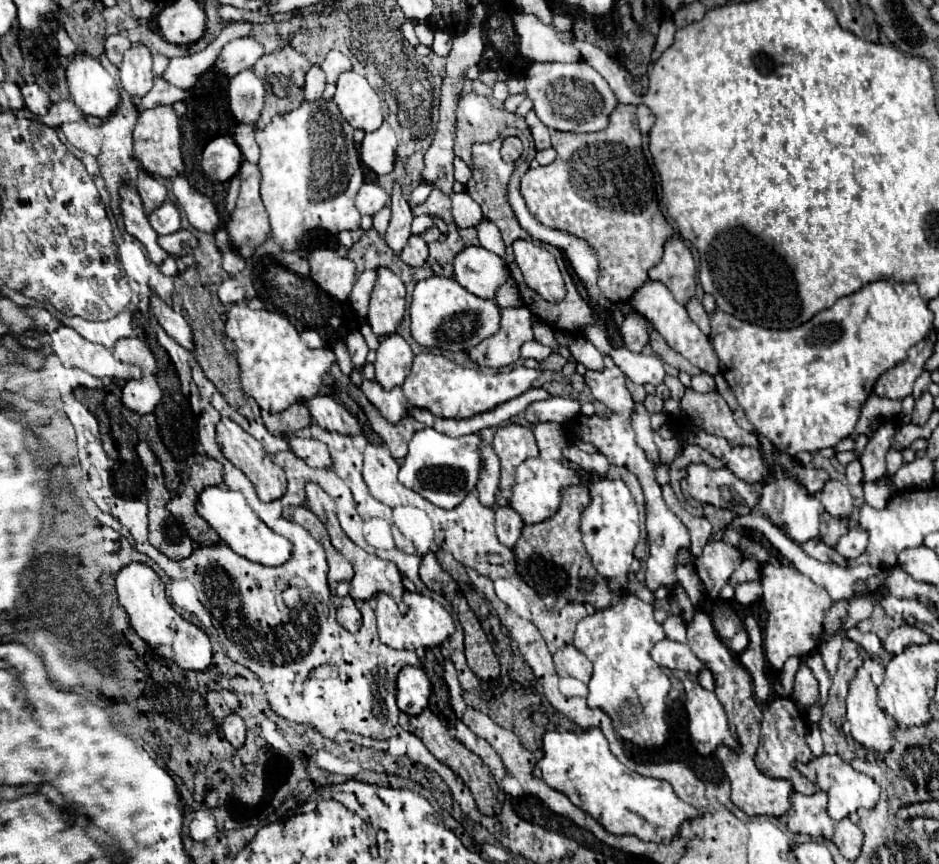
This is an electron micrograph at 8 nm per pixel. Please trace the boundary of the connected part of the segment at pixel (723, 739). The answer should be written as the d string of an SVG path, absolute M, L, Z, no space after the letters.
M684 679L686 689L686 713L688 713L688 731L692 745L702 753L710 755L718 745L728 745L736 749L736 739L730 733L728 717L712 691L700 687L698 681Z

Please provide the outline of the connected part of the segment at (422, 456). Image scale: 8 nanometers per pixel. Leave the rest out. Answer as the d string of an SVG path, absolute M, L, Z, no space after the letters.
M424 427L416 431L408 443L408 455L400 465L398 481L430 503L442 509L452 509L476 487L480 473L480 447L482 439L474 433L452 439L434 431L432 427Z

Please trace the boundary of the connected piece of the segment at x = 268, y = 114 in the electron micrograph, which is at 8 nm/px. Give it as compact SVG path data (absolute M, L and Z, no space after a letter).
M284 45L284 47L280 47L280 49L276 49L276 51L268 53L268 55L262 55L256 61L254 73L264 81L264 87L266 87L266 103L264 103L262 117L256 123L256 127L262 129L264 125L270 123L270 119L274 115L288 113L288 111L296 109L302 103L302 99L304 99L304 93L302 93L302 89L304 89L304 75L306 75L306 71L310 67L312 67L310 61L302 53L298 53L292 45Z

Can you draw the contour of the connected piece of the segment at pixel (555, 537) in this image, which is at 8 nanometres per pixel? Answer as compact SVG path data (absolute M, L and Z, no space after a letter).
M570 487L564 493L560 511L536 525L524 525L518 543L514 545L514 555L518 563L518 571L534 585L538 593L548 593L556 597L564 597L576 603L592 603L596 609L606 609L612 603L612 591L604 577L594 569L582 539L580 539L580 515L584 507L590 503L590 495L584 487Z

